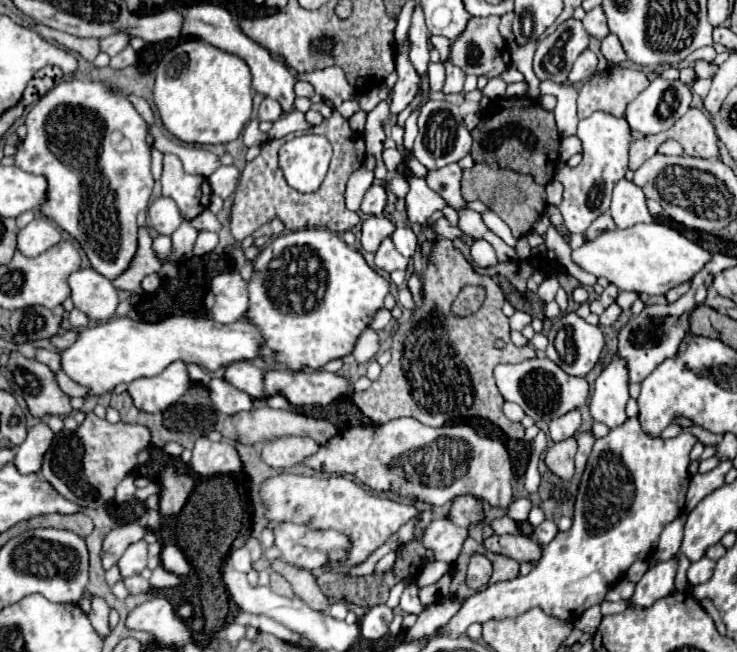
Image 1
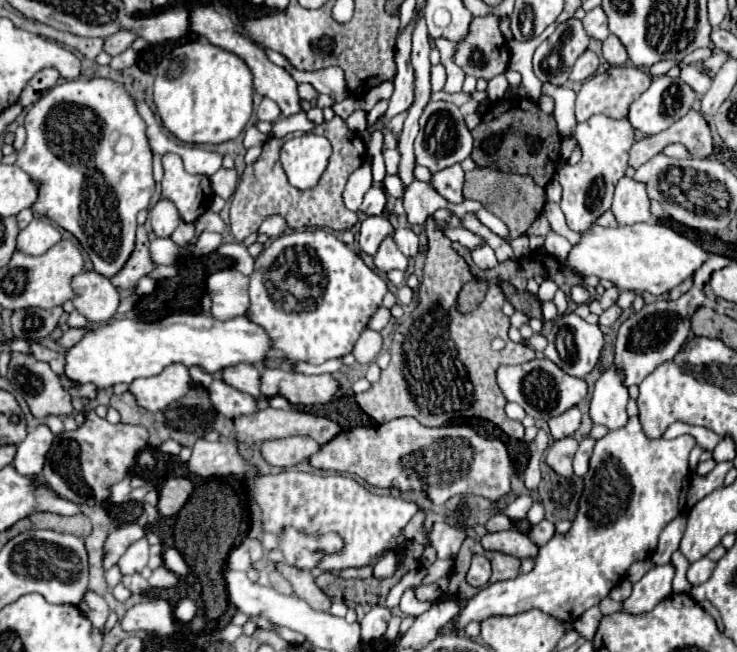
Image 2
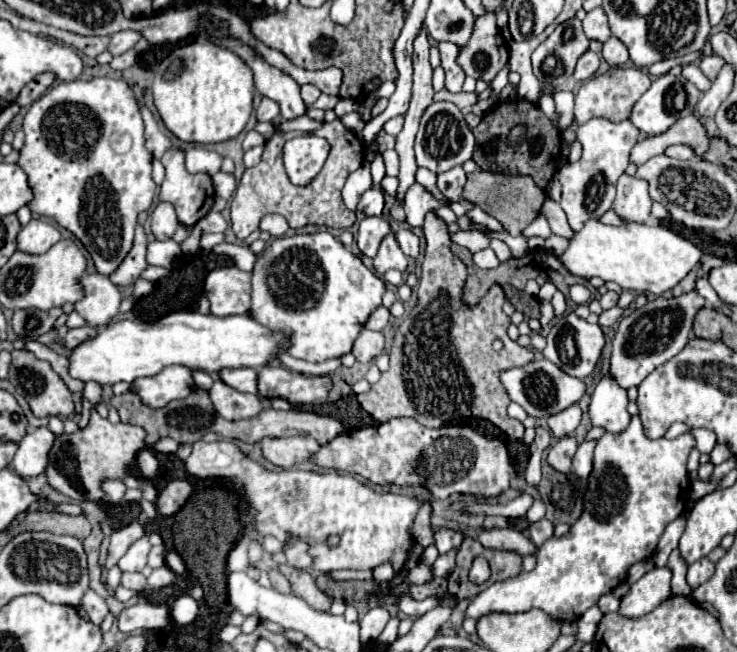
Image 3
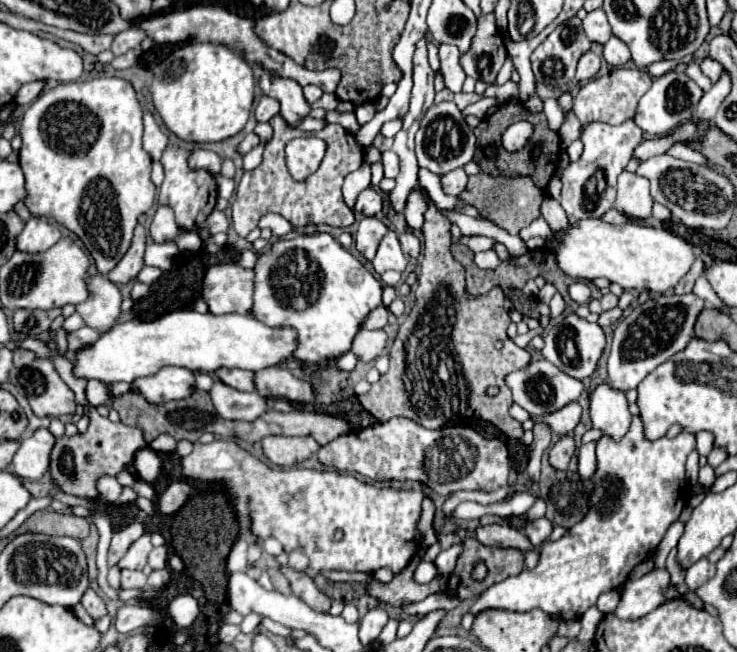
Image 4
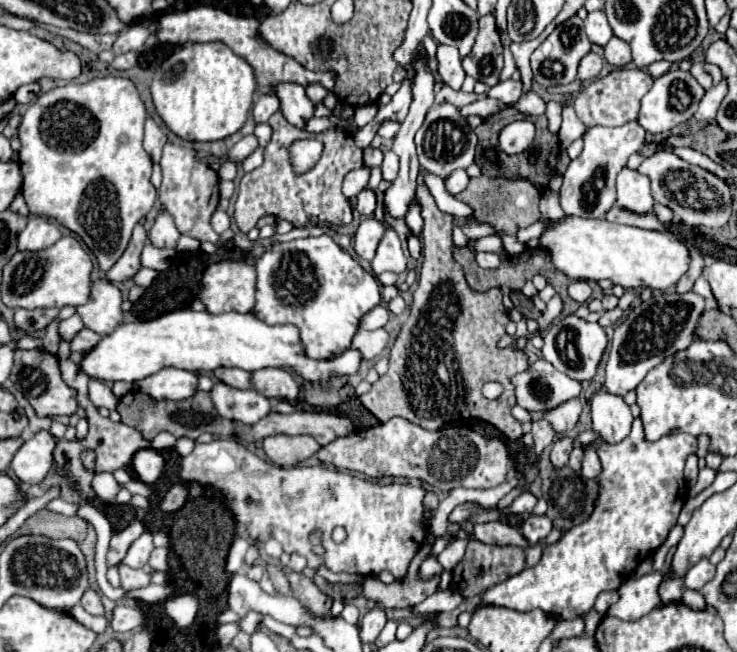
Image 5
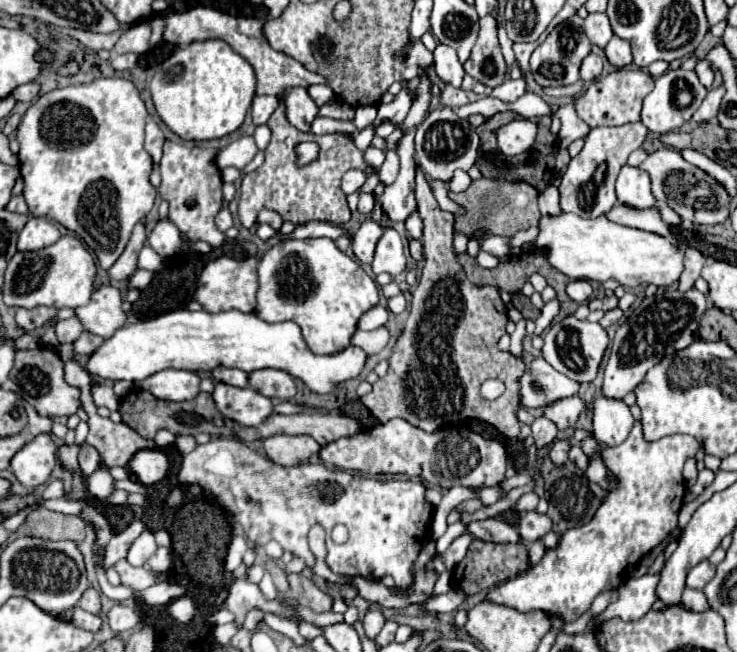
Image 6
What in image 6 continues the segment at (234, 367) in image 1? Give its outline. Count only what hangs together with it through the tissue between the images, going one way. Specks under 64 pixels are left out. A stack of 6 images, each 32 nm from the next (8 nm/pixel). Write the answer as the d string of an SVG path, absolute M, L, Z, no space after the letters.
M218 366L218 368L212 370L212 376L214 376L214 380L236 386L236 388L246 388L248 386L248 374L244 370L238 370L238 368Z

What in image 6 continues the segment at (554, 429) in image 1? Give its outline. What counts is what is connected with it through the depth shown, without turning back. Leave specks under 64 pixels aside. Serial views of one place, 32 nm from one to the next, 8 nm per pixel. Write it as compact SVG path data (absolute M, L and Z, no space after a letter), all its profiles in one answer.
M572 396L546 406L544 416L552 420L558 430L570 430L576 426L576 420L582 410L584 410L584 402L578 396Z

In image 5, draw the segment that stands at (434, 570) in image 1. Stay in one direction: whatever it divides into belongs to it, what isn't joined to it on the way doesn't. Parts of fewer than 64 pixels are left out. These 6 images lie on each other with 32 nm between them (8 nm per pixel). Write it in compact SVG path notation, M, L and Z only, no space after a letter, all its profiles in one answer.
M456 538L442 554L438 554L438 562L446 572L452 572L454 566L460 562L460 558L464 556L466 544L468 544L468 538Z

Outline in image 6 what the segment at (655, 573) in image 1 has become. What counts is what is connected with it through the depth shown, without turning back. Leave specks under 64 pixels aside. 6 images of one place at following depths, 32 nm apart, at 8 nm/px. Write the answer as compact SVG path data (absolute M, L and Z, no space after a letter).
M644 574L640 578L628 578L618 588L618 600L612 602L602 614L598 614L598 624L610 618L638 620L652 610L656 598L660 574Z

